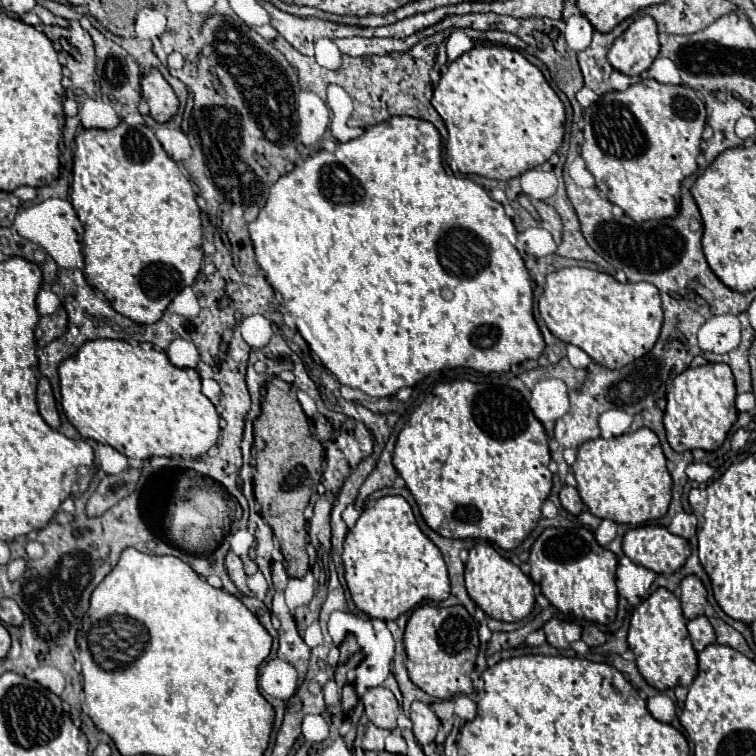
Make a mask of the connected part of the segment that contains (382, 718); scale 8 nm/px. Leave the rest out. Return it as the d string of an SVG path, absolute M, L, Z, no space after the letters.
M385 686L371 688L363 696L363 704L365 704L367 718L377 728L385 728L385 730L397 728L397 718L401 714L401 710L399 710L399 704L397 704L397 700L389 688L385 688Z

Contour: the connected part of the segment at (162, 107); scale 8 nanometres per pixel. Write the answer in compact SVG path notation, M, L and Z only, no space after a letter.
M151 68L141 76L141 94L149 104L149 114L157 122L167 122L177 114L179 100L157 68Z

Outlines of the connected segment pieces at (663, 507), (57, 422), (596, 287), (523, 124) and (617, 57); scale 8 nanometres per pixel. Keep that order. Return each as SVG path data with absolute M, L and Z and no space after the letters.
M639 428L611 440L587 440L579 448L577 462L571 468L583 502L597 518L639 526L667 514L671 502L671 476L661 442L649 428Z
M39 378L39 386L37 386L37 406L39 406L39 412L41 412L43 420L51 428L57 430L61 426L61 418L59 418L57 404L55 404L55 398L53 398L53 392L51 392L51 384L49 384L47 378Z
M561 268L557 272L551 272L547 276L545 292L539 300L539 312L547 328L553 336L567 344L575 344L581 350L585 350L597 364L619 370L643 354L647 354L653 344L659 338L661 324L663 324L663 310L661 310L661 298L659 290L649 282L637 282L637 284L621 284L611 274L601 270L589 270L589 268Z
M477 46L447 64L431 104L449 130L445 158L455 174L479 174L491 180L521 176L547 162L565 136L563 102L537 66L505 46Z
M651 16L637 18L609 48L609 62L617 72L641 76L659 54L659 32Z

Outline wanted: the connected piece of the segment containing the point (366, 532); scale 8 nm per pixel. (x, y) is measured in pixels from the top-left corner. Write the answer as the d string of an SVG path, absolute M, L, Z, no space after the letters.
M403 496L379 498L359 516L343 542L343 568L353 602L371 618L395 620L421 602L441 602L449 596L445 560L417 526Z

